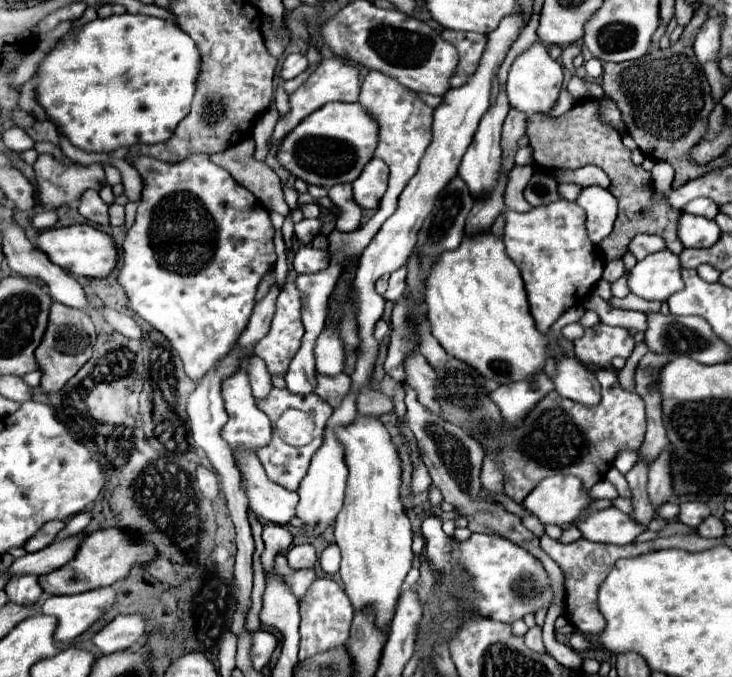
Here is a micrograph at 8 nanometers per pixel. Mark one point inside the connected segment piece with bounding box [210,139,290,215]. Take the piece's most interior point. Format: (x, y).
(238, 161)

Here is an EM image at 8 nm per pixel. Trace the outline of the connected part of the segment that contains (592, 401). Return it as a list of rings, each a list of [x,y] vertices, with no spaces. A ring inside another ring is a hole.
[[[560,357],[556,361],[554,387],[562,397],[586,407],[596,407],[602,397],[592,369],[570,357]]]

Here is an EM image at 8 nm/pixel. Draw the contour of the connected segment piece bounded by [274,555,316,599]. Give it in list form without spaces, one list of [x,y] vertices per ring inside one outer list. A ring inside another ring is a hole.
[[[278,555],[278,557],[276,557],[274,569],[276,569],[276,573],[292,587],[292,591],[294,591],[294,595],[296,595],[298,599],[302,599],[302,595],[306,593],[308,585],[310,585],[310,583],[314,581],[314,577],[316,577],[316,571],[314,571],[314,569],[300,569],[300,571],[290,569],[290,565],[288,565],[288,561],[286,561],[286,555]]]

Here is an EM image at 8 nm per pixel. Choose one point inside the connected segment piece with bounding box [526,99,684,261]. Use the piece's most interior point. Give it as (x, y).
(579, 137)

